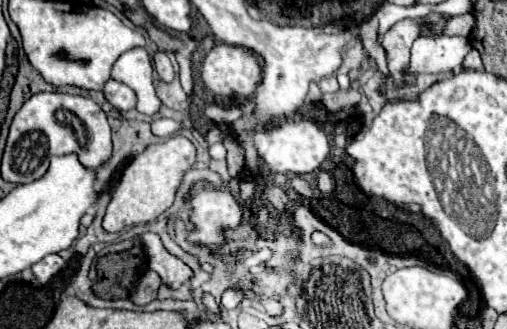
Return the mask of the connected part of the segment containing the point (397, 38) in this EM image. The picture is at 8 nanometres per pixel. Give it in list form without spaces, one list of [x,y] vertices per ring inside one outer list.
[[[408,18],[408,20],[396,22],[386,32],[386,36],[382,40],[382,48],[386,50],[388,70],[390,70],[396,86],[406,84],[406,76],[410,74],[410,46],[424,32],[426,32],[426,36],[436,36],[436,32],[432,32],[430,24],[424,20],[418,20],[418,18]]]

